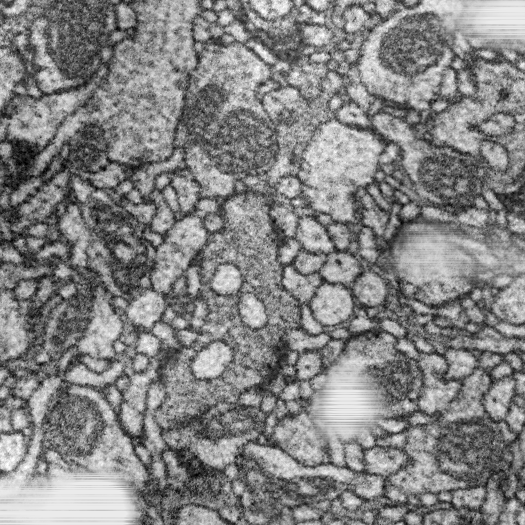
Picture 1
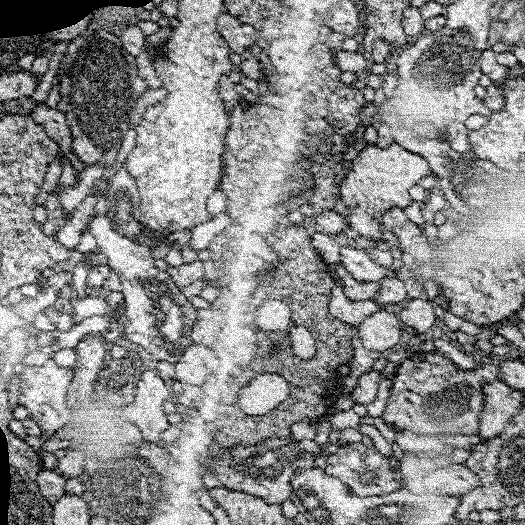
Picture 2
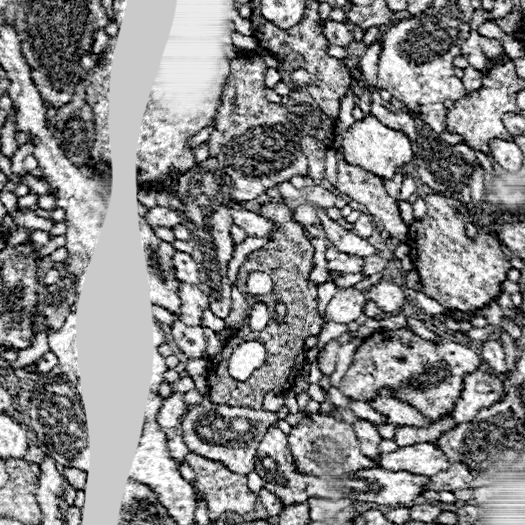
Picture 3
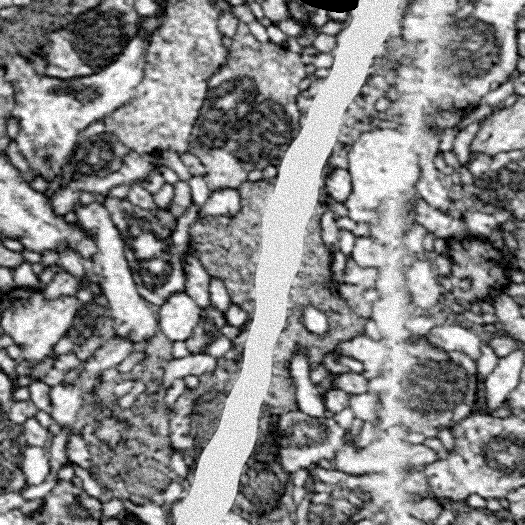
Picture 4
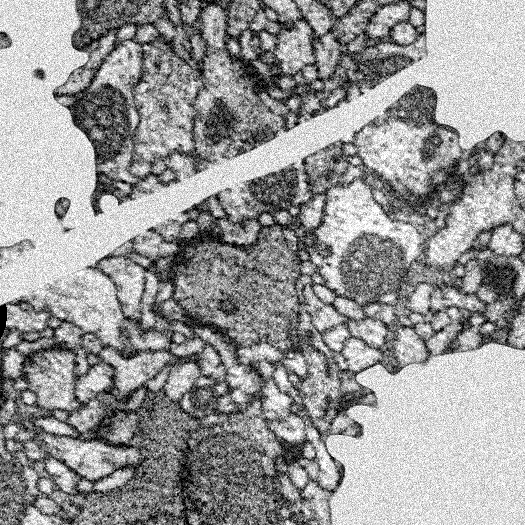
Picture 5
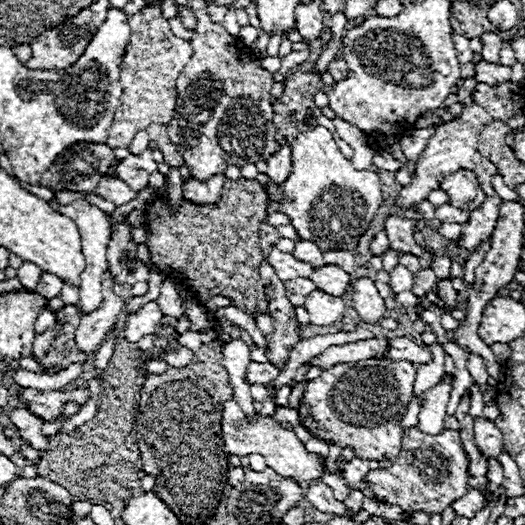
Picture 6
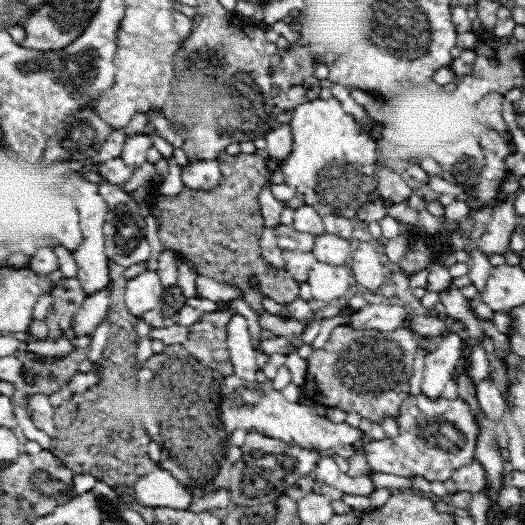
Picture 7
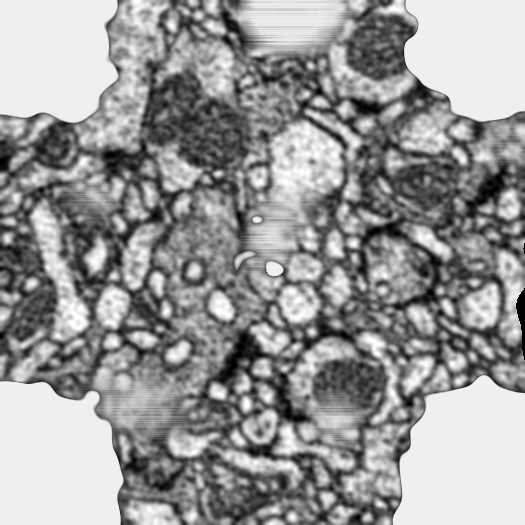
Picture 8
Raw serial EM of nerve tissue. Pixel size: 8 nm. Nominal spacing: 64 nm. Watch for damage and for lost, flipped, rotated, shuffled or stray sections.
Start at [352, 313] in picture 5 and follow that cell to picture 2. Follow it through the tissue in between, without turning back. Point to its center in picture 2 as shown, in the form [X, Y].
[358, 264]

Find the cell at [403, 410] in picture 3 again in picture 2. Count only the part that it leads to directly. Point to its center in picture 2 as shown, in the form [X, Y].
[460, 442]

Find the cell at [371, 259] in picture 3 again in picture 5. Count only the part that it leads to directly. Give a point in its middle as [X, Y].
[374, 332]

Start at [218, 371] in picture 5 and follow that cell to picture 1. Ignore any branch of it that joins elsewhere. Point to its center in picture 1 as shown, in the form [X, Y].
[174, 257]

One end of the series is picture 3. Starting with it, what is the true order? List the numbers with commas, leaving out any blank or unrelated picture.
3, 2, 1, 8, 4, 7, 6, 5

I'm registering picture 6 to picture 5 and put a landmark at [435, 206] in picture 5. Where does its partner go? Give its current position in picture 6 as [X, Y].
[399, 157]

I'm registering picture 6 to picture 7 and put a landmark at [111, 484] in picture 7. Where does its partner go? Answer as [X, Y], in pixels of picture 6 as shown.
[107, 507]

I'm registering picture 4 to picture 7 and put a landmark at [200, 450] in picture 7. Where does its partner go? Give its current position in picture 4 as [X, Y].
[265, 489]

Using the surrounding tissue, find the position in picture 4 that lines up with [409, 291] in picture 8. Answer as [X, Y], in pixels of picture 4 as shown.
[493, 285]

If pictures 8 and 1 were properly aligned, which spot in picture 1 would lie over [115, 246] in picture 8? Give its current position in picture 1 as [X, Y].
[147, 253]

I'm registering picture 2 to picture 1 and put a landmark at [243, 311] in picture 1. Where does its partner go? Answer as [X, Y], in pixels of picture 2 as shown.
[292, 345]

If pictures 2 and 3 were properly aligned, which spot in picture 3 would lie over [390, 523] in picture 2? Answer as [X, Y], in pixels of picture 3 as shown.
[343, 498]

